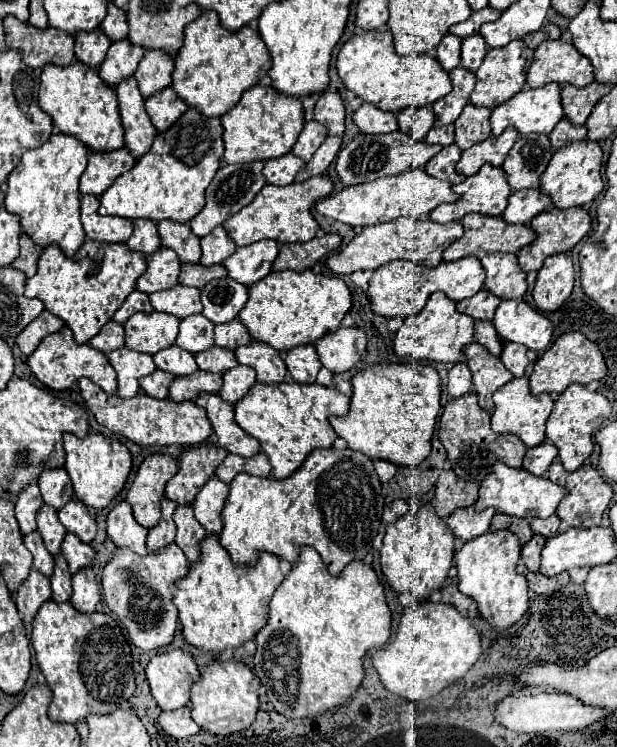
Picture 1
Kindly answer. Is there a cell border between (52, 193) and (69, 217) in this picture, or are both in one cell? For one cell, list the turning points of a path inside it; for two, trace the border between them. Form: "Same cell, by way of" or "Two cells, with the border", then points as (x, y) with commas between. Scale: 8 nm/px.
Same cell, by way of (55, 221)

